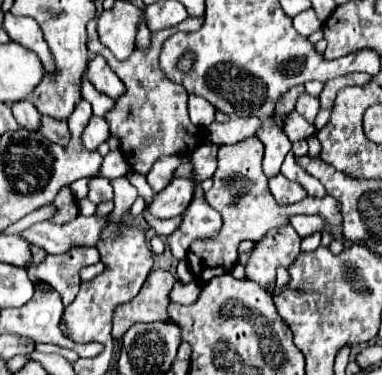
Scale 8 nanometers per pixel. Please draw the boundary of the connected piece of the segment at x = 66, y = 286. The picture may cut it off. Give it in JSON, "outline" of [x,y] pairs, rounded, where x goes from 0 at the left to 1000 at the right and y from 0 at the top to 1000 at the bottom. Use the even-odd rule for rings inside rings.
{"outline":[[[186,661],[175,677],[123,677],[118,693],[71,720],[81,752],[126,752],[157,789],[165,811],[175,816],[202,787],[212,747],[207,720],[212,709],[254,704],[259,672],[249,661]]]}

